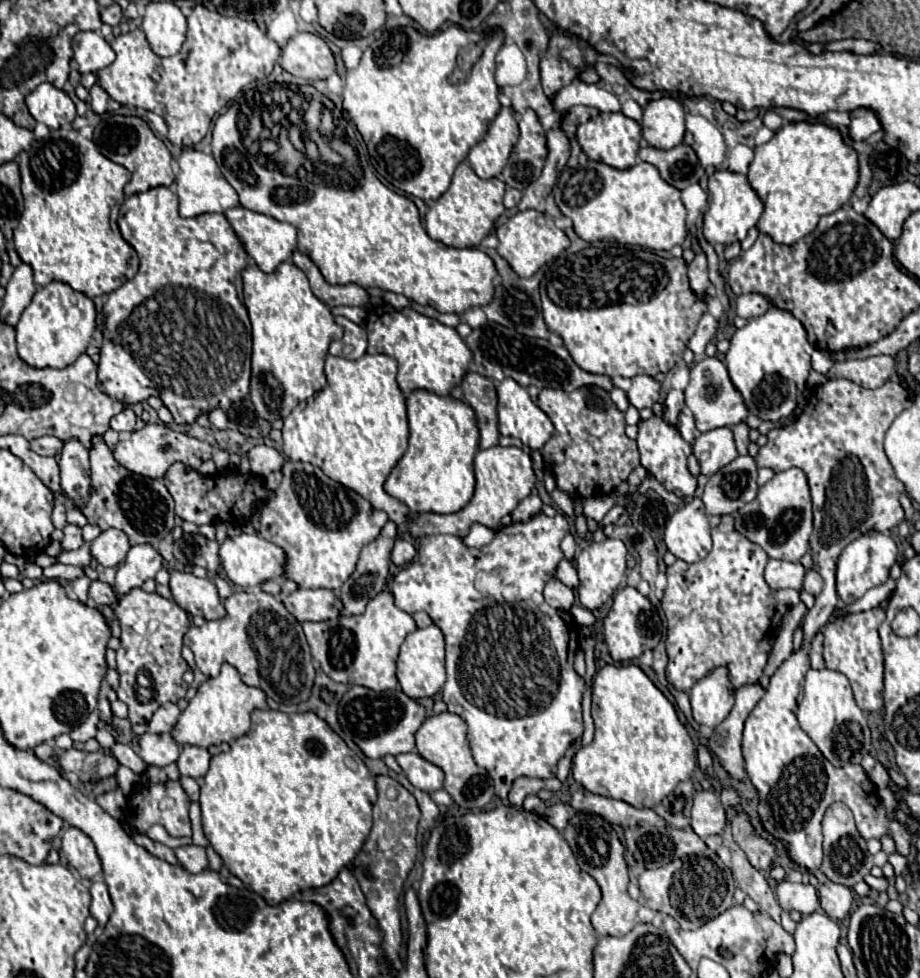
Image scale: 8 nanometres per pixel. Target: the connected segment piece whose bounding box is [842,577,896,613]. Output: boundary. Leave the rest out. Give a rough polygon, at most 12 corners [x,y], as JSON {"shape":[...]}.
{"shape":[[894,579],[870,589],[842,613],[868,611],[884,603],[894,591]]}

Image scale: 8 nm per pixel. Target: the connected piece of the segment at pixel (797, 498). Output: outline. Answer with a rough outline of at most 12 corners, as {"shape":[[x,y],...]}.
{"shape":[[776,473],[734,513],[736,529],[770,559],[808,551],[806,475]]}

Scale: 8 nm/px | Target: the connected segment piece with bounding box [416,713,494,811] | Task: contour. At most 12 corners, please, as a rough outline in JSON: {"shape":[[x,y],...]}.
{"shape":[[458,715],[428,717],[416,733],[420,757],[444,771],[462,809],[482,809],[494,781],[472,759]]}

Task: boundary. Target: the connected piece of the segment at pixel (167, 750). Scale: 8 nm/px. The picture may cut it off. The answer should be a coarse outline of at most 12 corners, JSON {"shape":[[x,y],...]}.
{"shape":[[144,733],[138,755],[146,765],[176,763],[170,733]]}

